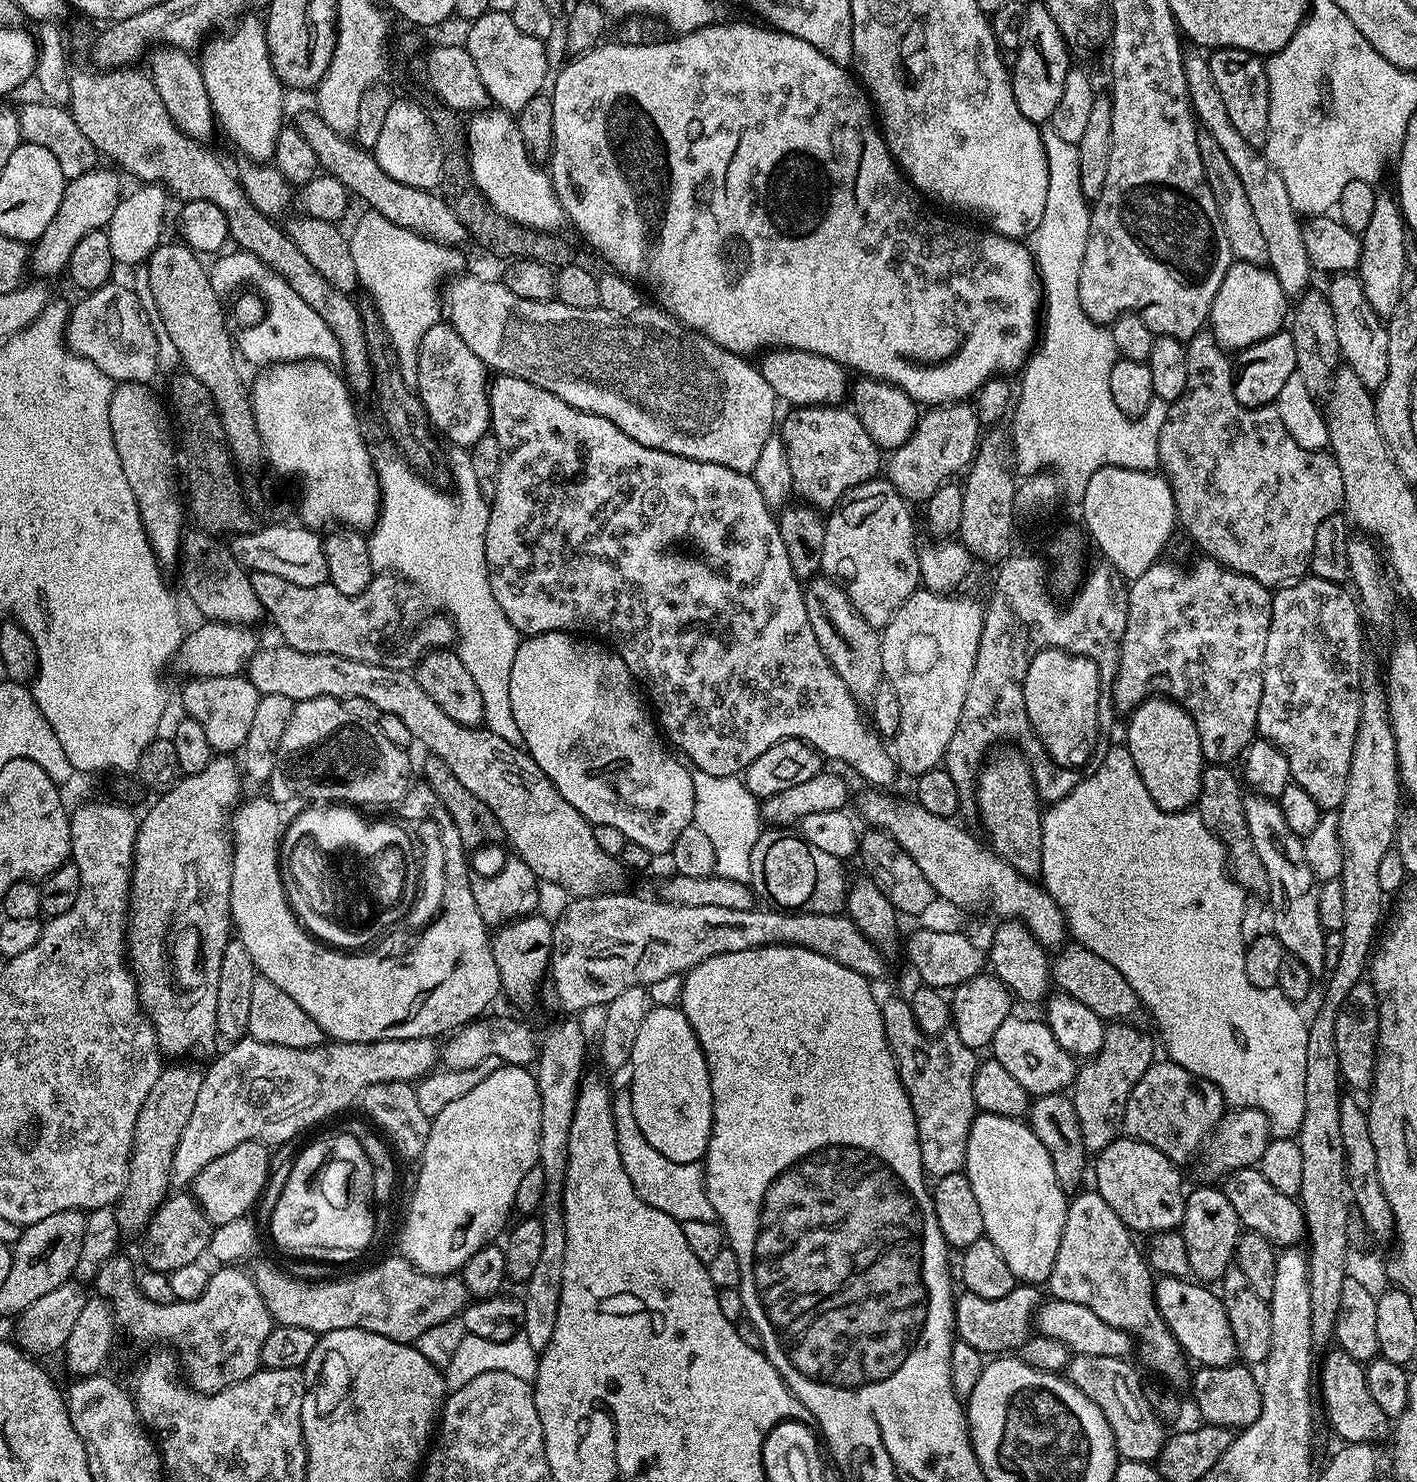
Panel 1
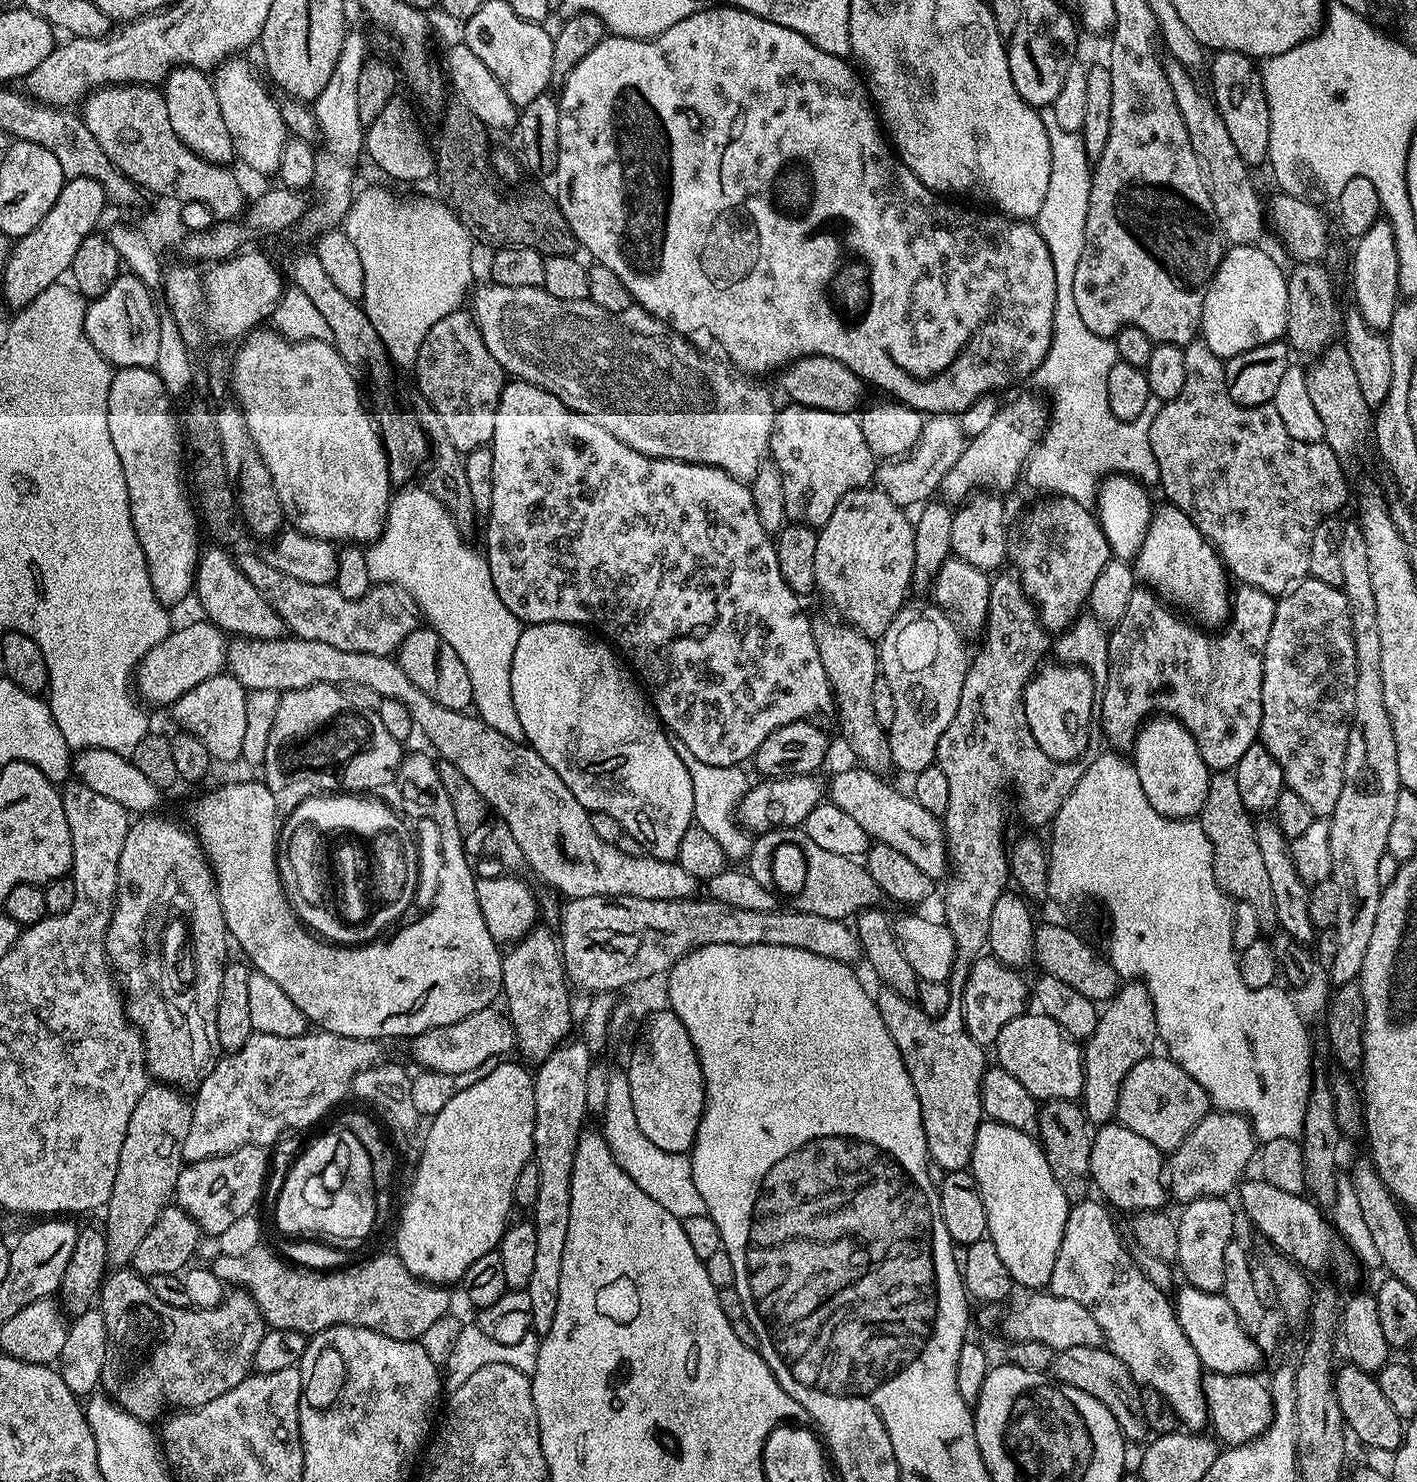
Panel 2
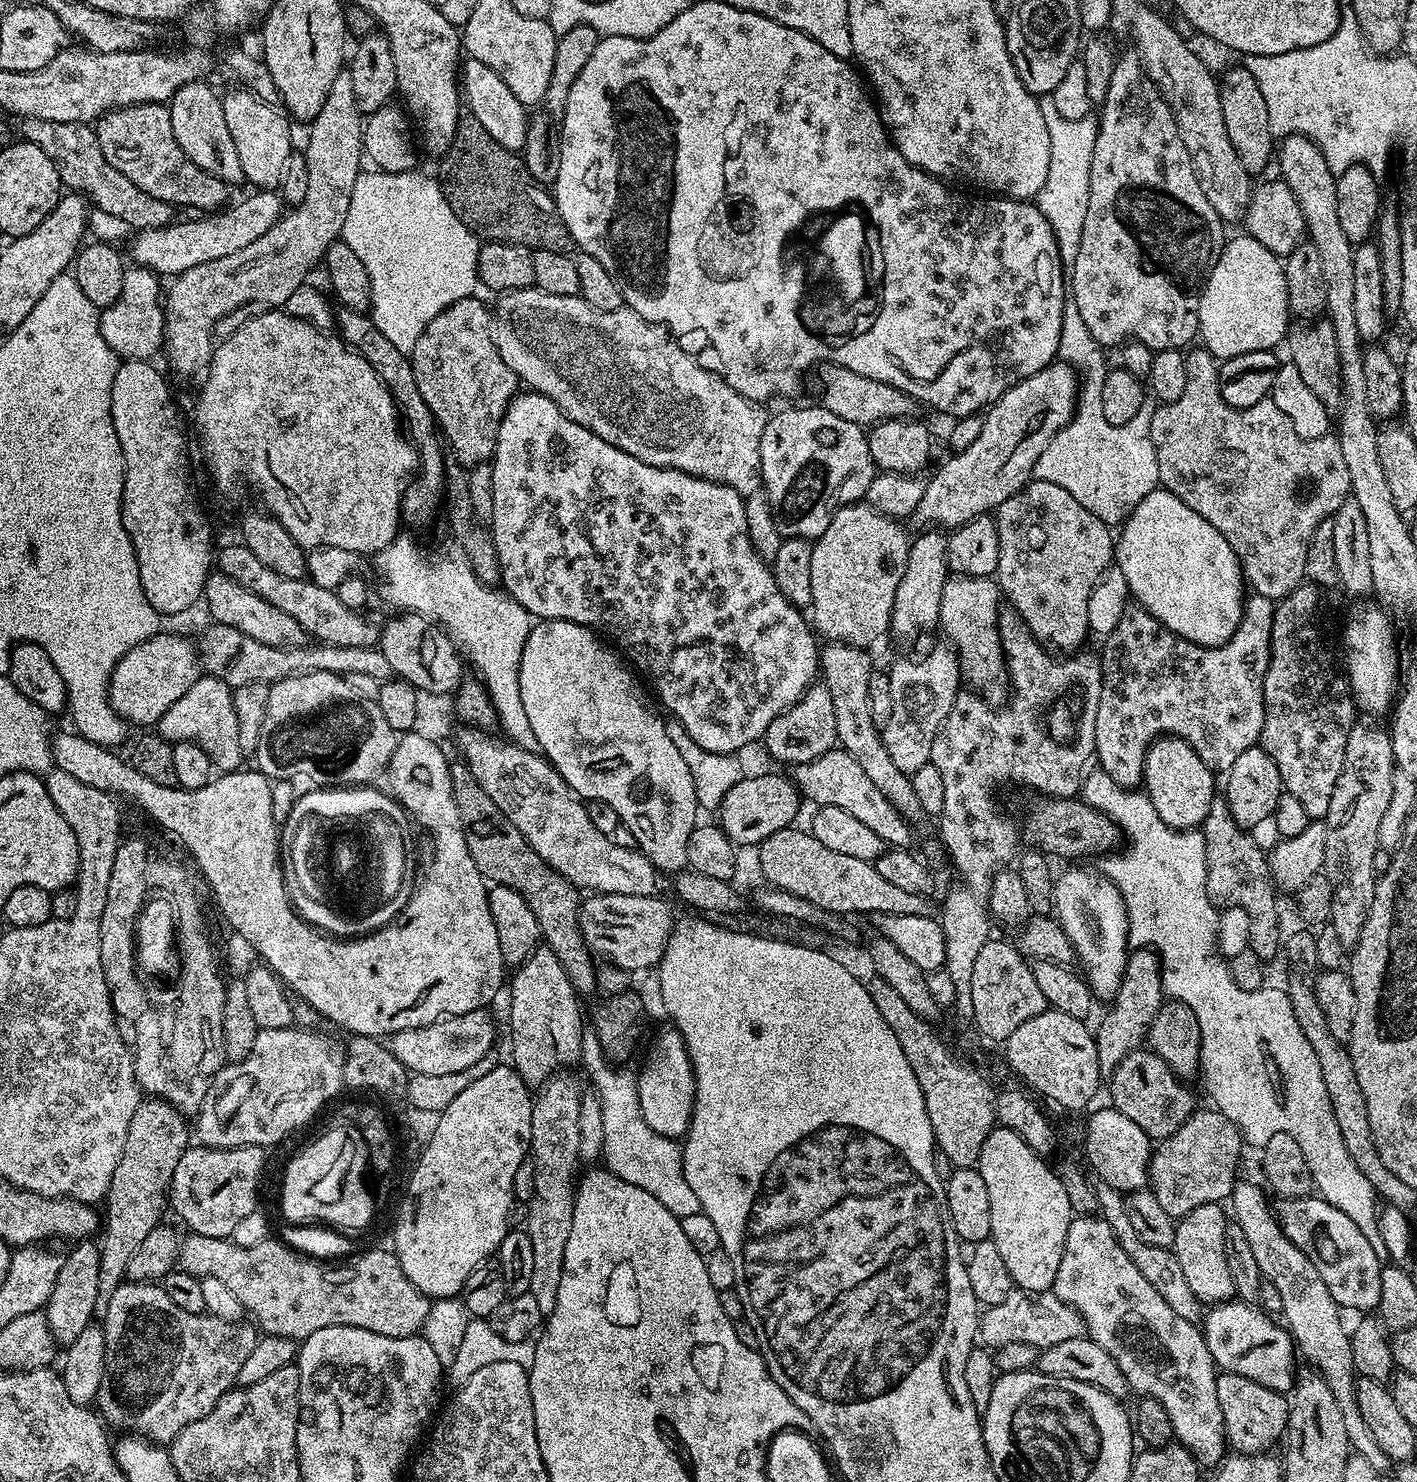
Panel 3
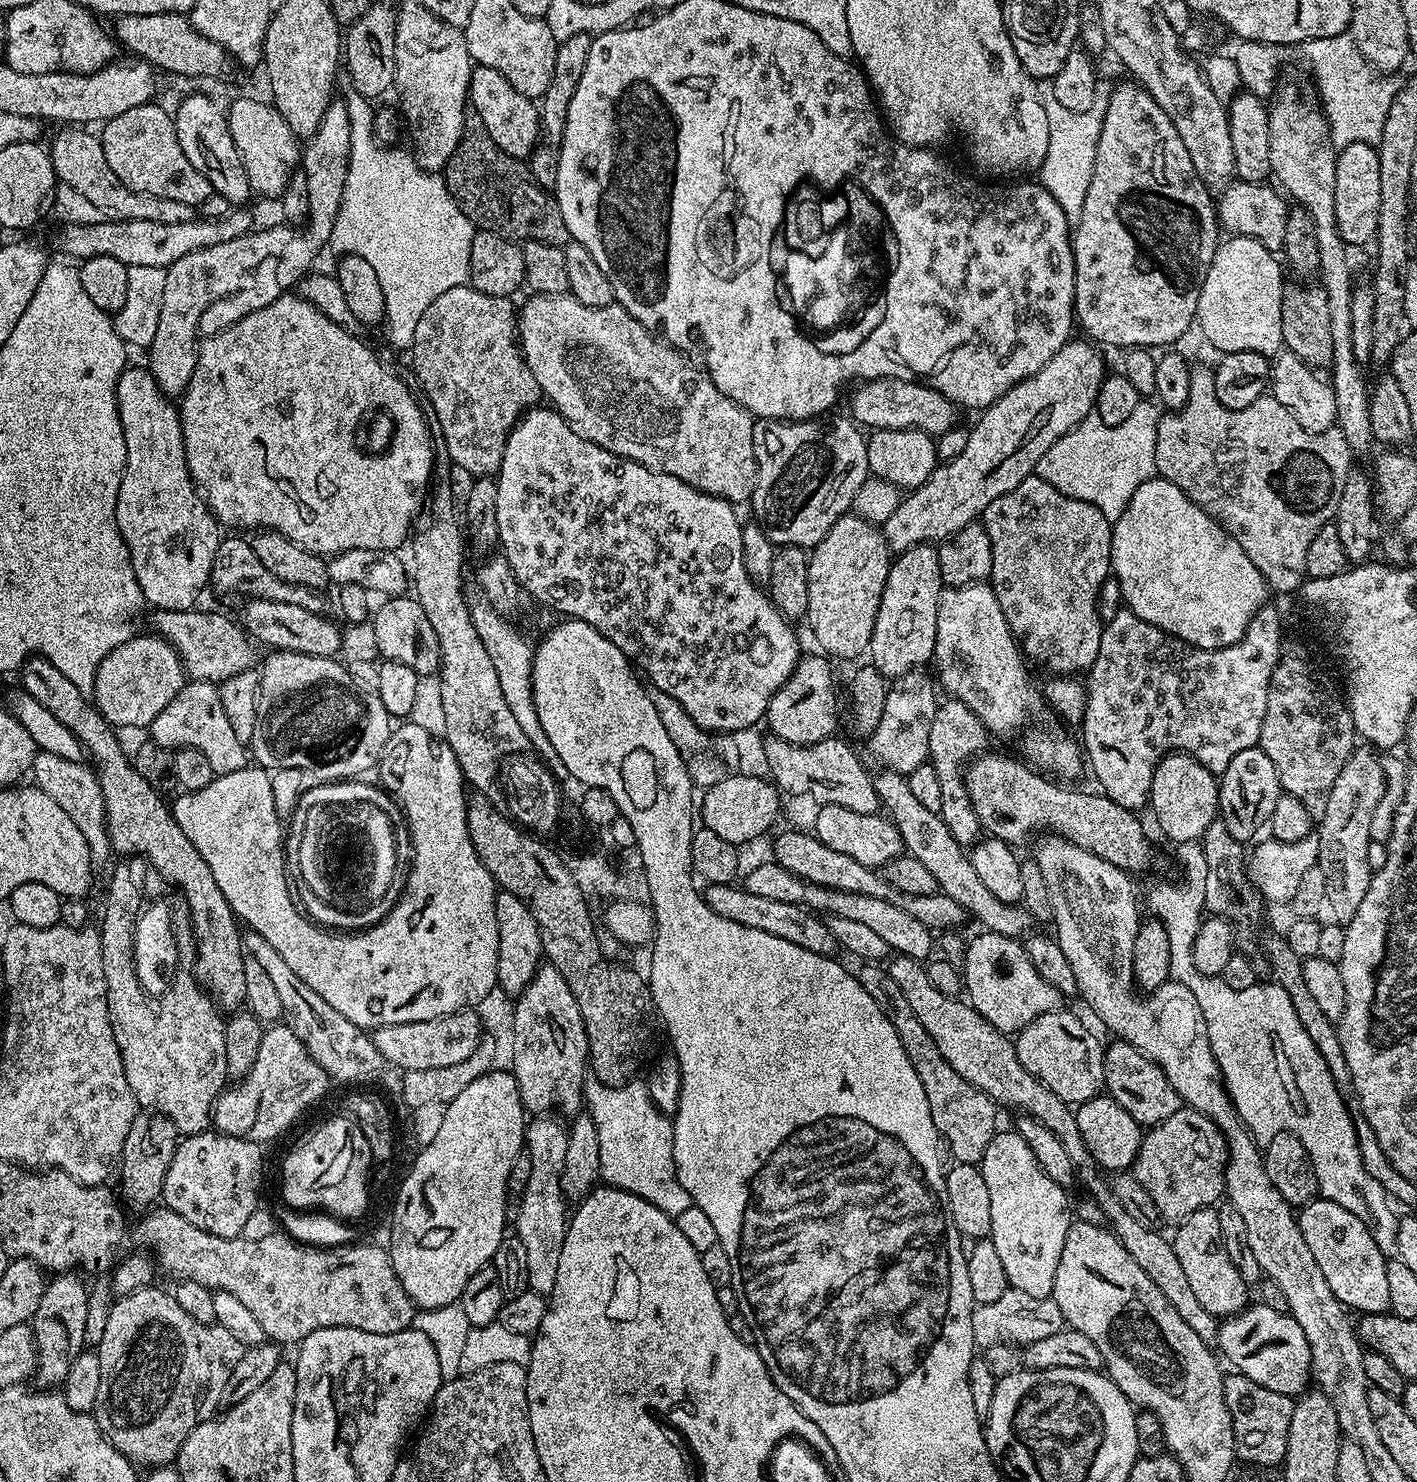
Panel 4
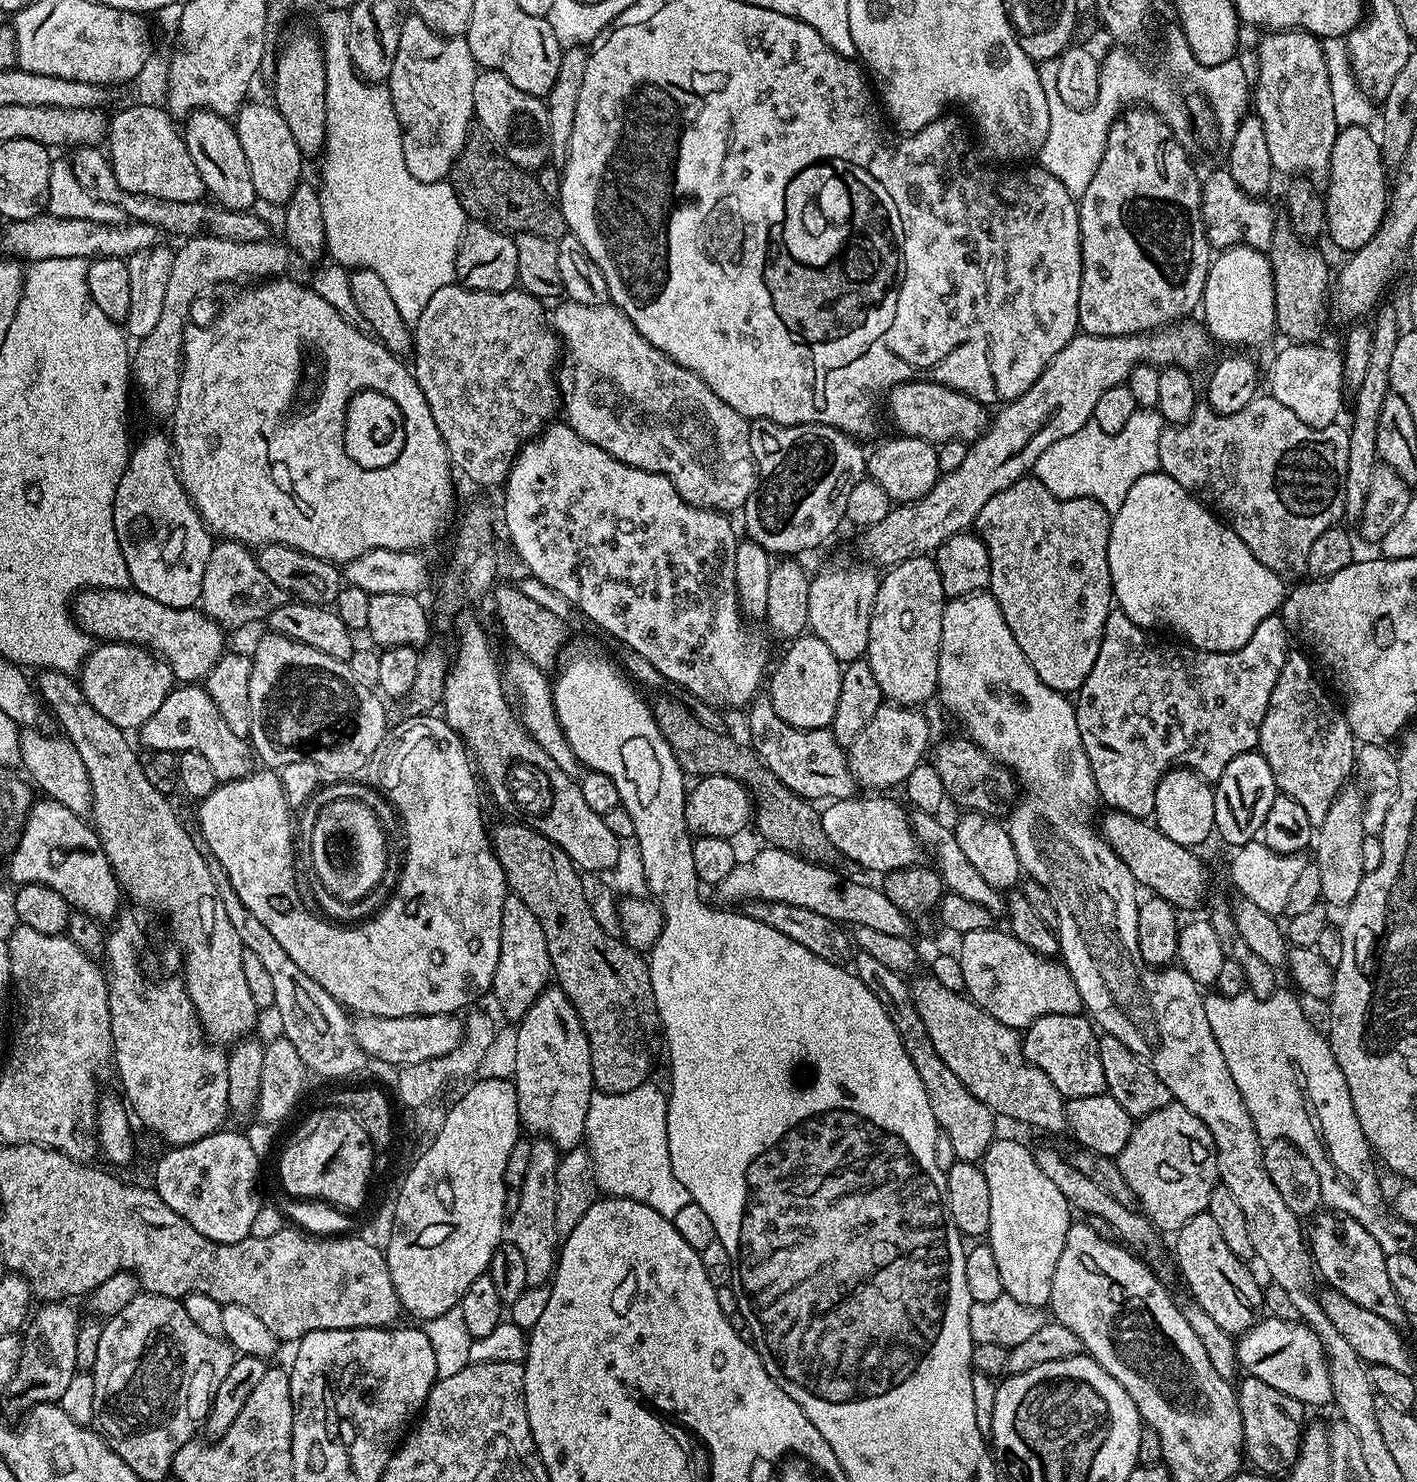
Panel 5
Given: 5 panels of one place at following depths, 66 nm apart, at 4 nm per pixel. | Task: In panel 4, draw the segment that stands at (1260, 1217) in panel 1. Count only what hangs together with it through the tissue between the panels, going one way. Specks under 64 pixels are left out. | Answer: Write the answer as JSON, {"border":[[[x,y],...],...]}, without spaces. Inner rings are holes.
{"border":[[[1317,1198],[1299,1209],[1298,1219],[1302,1238],[1306,1238],[1306,1246],[1310,1246],[1310,1254],[1314,1254],[1314,1262],[1318,1262],[1318,1270],[1322,1270],[1322,1278],[1326,1278],[1326,1286],[1343,1304],[1345,1309],[1357,1308],[1360,1314],[1384,1314],[1390,1309],[1390,1289],[1386,1278],[1386,1266],[1388,1260],[1378,1250],[1378,1242],[1370,1234],[1370,1230],[1350,1210],[1338,1206],[1338,1202],[1330,1202],[1323,1198]]]}

